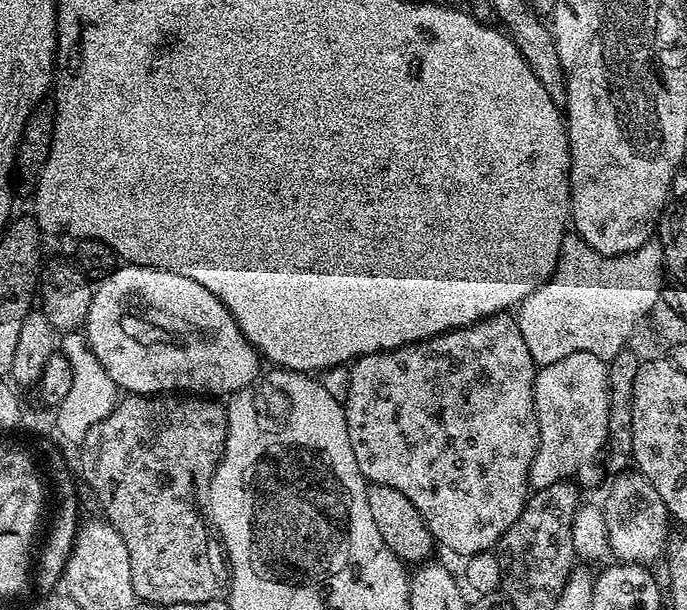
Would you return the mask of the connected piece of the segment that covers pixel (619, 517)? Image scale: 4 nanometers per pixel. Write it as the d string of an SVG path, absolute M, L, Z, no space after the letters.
M625 470L614 480L601 507L610 551L621 563L652 566L663 554L668 542L668 508L658 490L638 470Z

